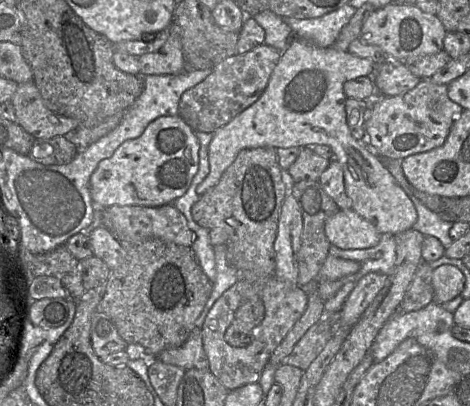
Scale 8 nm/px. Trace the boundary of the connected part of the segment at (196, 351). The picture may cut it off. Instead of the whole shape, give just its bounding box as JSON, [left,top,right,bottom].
[156,326,209,370]

